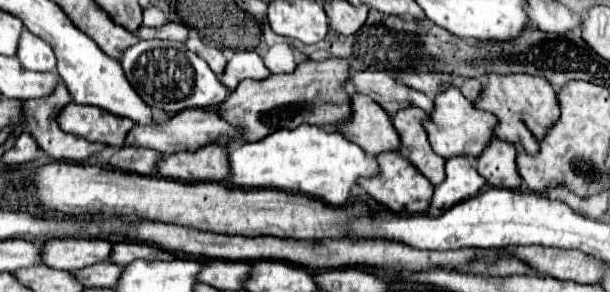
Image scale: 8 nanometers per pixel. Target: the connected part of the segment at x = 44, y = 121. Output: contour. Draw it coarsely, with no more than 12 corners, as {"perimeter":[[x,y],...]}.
{"perimeter":[[62,82],[46,98],[24,102],[38,148],[56,160],[82,162],[106,150],[56,124],[70,102]]}

